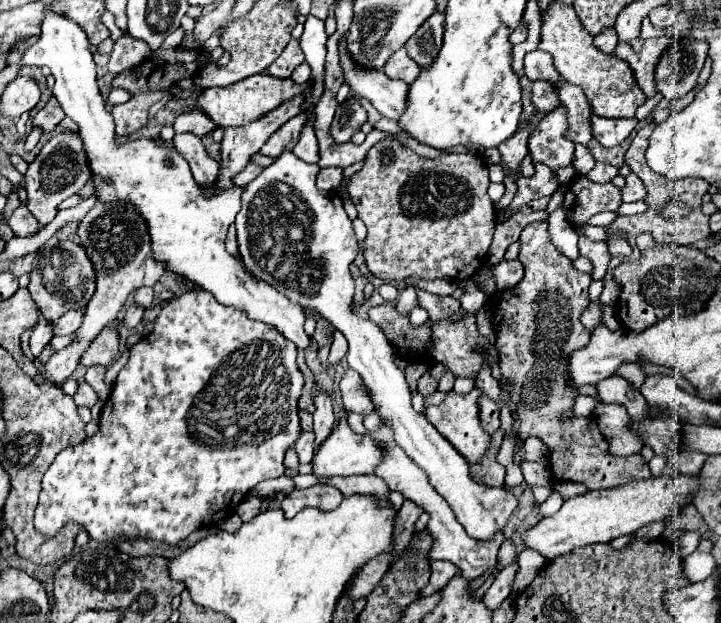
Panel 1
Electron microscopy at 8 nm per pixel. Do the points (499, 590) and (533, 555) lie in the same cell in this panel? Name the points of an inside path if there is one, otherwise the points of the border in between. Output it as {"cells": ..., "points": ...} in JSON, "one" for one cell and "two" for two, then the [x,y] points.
{"cells":"two","points":[[511,598],[513,584],[515,578],[517,577],[517,574],[519,573],[519,563],[516,561]]}

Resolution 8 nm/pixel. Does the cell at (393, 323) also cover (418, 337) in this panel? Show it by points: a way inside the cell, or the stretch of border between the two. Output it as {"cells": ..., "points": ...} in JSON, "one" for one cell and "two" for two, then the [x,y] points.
{"cells":"one","points":[[405,327]]}

